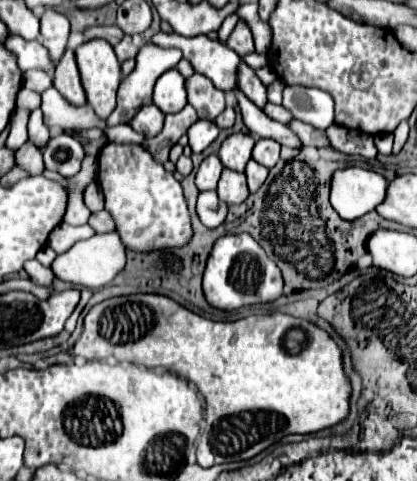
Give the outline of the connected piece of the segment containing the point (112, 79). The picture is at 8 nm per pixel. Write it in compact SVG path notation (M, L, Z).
M91 39L75 49L87 103L105 119L115 109L115 93L121 83L121 63L105 39Z

